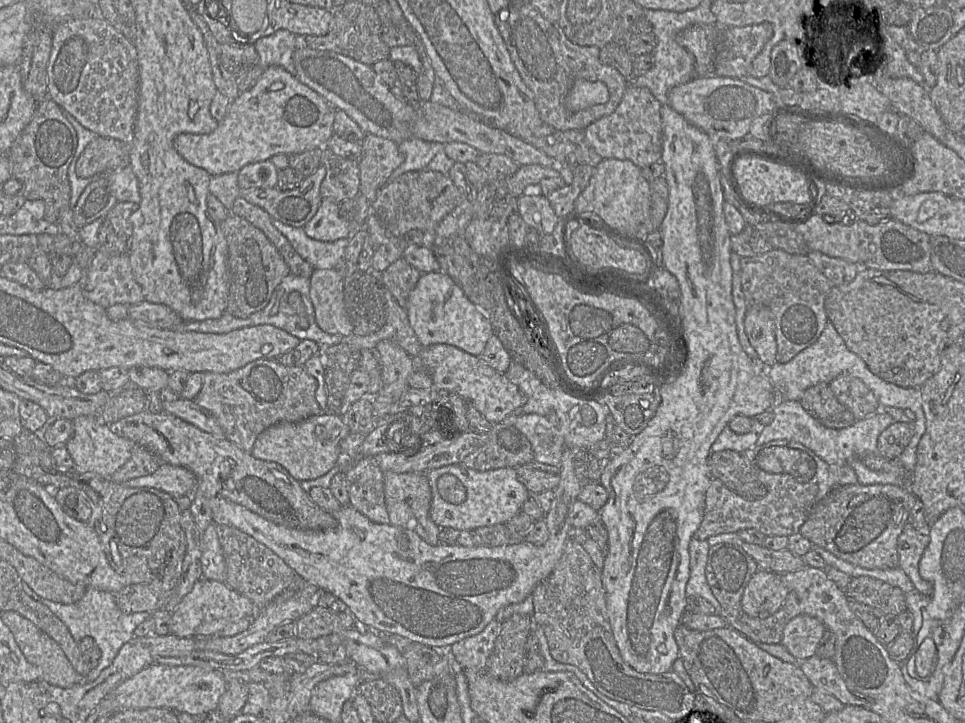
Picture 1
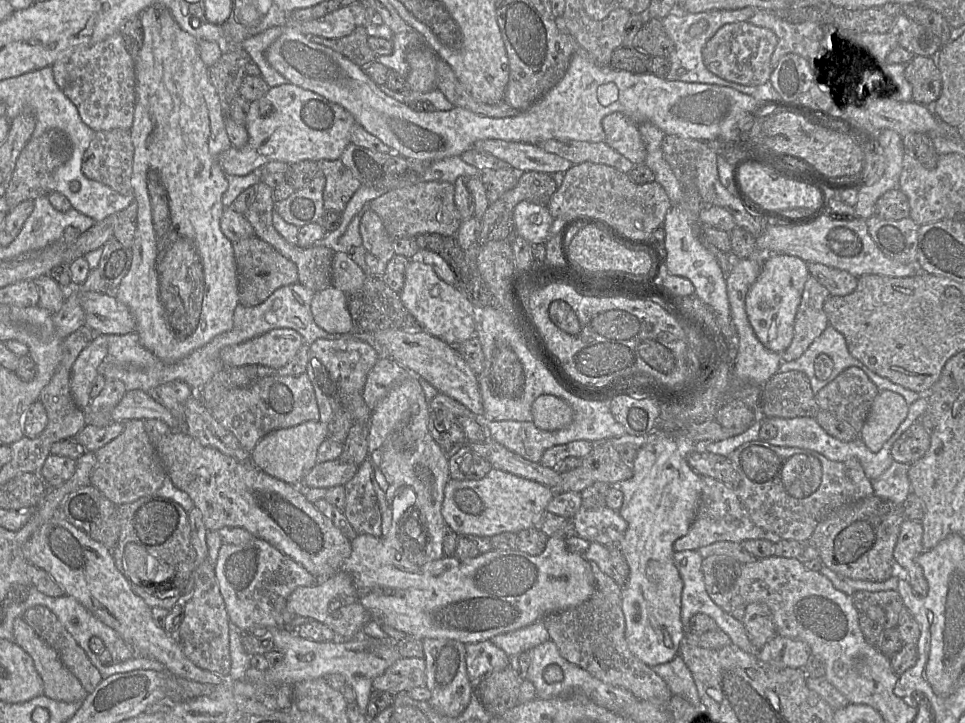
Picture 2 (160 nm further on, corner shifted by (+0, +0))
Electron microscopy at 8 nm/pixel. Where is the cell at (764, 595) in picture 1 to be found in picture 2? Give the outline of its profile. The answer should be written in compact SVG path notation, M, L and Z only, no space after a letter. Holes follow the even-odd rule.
M747 604L742 622L749 640L759 650L776 635L773 614L766 604Z

